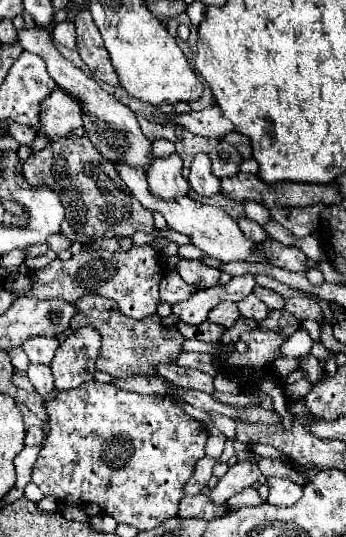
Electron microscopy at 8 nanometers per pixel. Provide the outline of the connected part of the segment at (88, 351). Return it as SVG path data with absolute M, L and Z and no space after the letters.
M82 327L68 335L60 343L50 363L54 373L54 385L60 391L68 391L90 381L96 371L94 363L100 357L100 347L102 335L98 333L98 329Z

